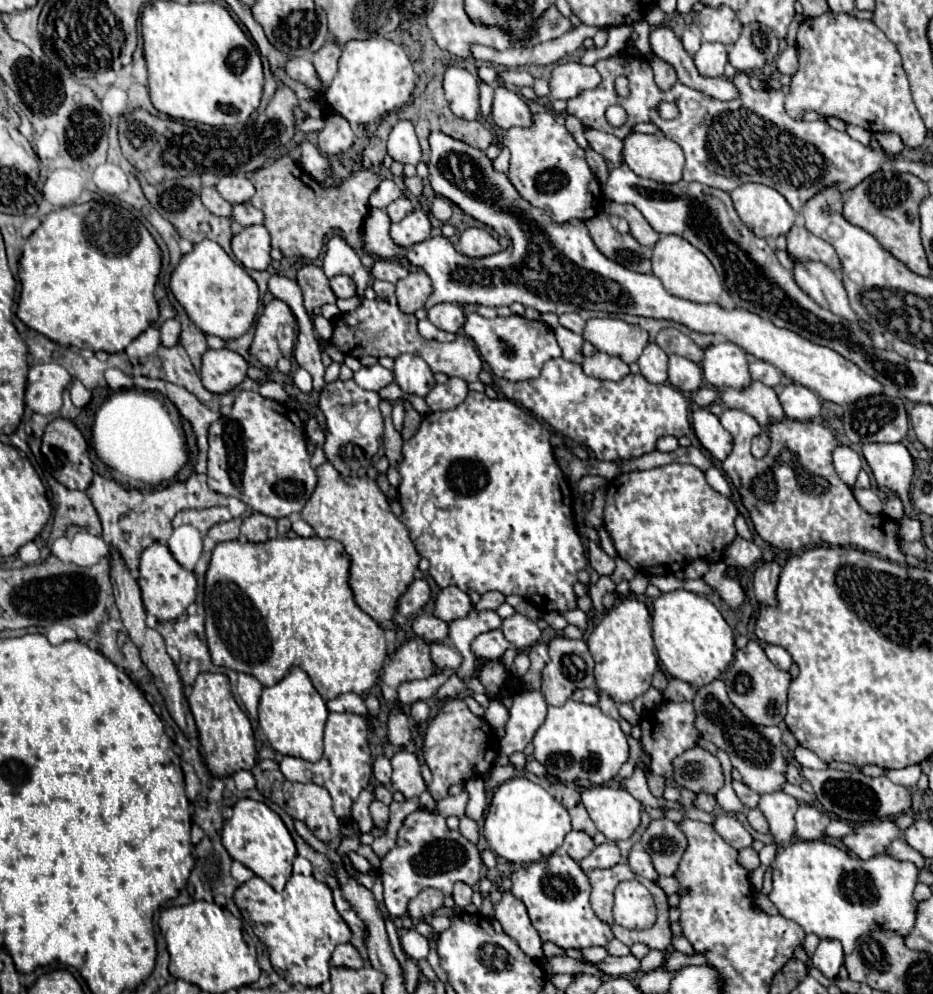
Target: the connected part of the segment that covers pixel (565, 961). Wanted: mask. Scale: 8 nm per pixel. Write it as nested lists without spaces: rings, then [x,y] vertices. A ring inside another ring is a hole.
[[[554,956],[554,958],[548,958],[548,968],[546,968],[546,972],[552,972],[552,974],[556,974],[556,972],[586,972],[586,974],[594,974],[594,976],[604,976],[604,972],[600,972],[600,970],[596,970],[594,966],[588,966],[588,964],[580,964],[580,962],[576,962],[576,960],[572,960],[572,958],[568,958],[568,956]]]

